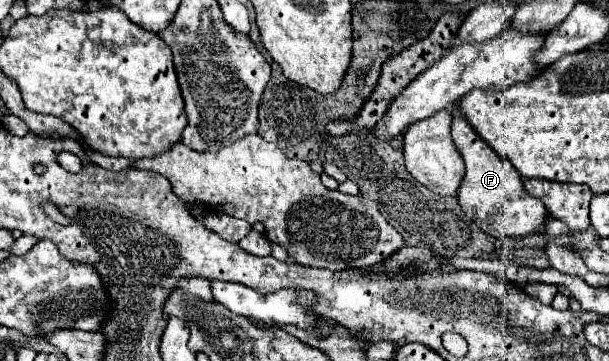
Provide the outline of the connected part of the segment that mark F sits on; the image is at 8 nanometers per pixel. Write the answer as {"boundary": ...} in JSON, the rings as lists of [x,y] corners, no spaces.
{"boundary":[[[457,104],[453,106],[453,126],[451,136],[455,148],[465,160],[465,178],[459,188],[459,204],[469,220],[473,220],[485,234],[495,238],[527,238],[541,234],[547,220],[545,204],[525,192],[519,172],[509,160],[503,160],[491,146],[487,146],[471,130],[465,118],[461,118]]]}

